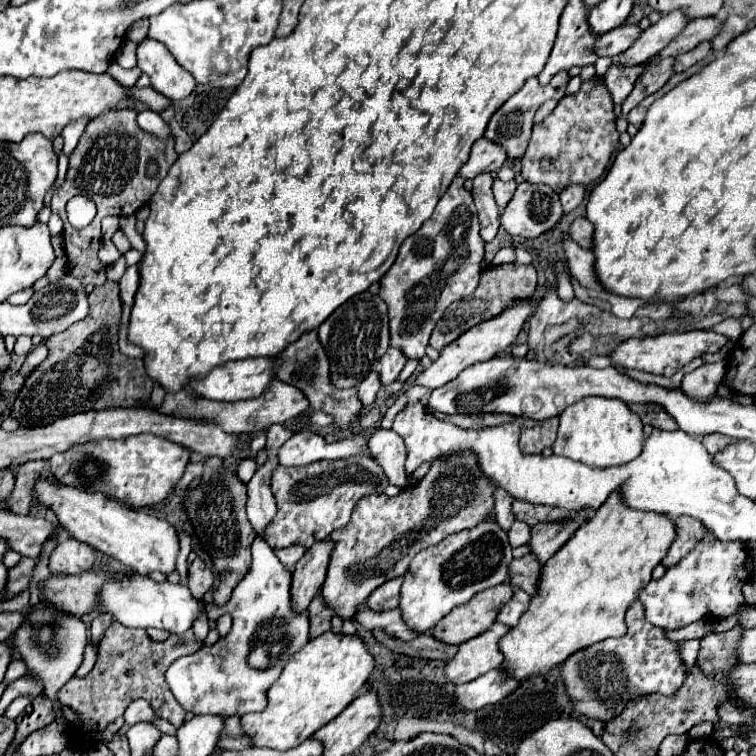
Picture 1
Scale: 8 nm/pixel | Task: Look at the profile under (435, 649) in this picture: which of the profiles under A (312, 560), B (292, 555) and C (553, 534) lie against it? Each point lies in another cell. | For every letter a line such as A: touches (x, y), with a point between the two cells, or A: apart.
A: apart
B: apart
C: apart

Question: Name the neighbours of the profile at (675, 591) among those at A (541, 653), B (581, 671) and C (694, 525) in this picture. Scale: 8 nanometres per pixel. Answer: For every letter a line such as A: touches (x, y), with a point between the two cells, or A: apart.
A: touches (640, 588)
B: touches (647, 619)
C: touches (689, 551)

